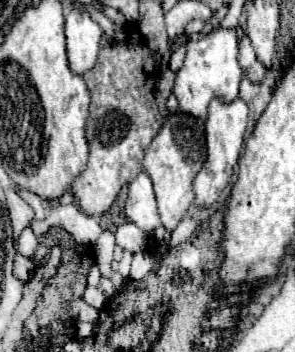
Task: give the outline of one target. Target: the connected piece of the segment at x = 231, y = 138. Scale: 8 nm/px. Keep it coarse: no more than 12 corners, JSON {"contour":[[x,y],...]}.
{"contour":[[210,102],[194,202],[212,208],[244,148],[248,106]]}

